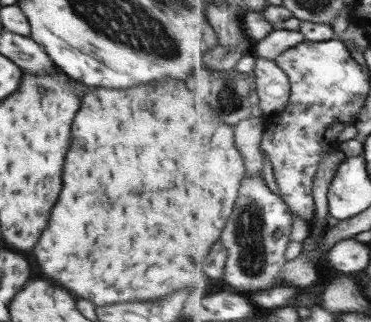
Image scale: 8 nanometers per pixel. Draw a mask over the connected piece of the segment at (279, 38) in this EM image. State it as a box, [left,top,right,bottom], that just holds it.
[254,29,306,60]

